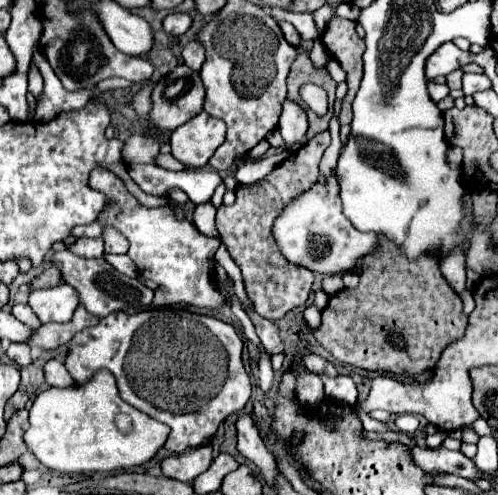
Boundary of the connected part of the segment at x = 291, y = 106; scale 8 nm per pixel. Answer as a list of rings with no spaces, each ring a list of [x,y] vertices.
[[[285,98],[277,128],[279,128],[279,132],[281,132],[281,136],[287,144],[295,144],[295,142],[303,140],[305,132],[307,132],[307,114],[305,114],[305,110],[297,102]]]

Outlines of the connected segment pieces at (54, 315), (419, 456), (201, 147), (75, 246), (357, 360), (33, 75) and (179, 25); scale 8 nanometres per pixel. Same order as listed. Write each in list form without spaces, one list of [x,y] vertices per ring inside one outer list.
[[[59,284],[57,288],[33,290],[29,294],[29,306],[43,324],[69,322],[73,318],[75,308],[79,306],[79,296],[71,286]]]
[[[407,448],[409,456],[413,456],[413,464],[417,464],[423,472],[429,474],[457,474],[463,478],[481,478],[481,472],[475,468],[473,460],[469,460],[467,456],[463,456],[461,452],[455,450],[447,450],[447,448]]]
[[[201,112],[187,124],[175,128],[171,132],[169,144],[173,156],[187,168],[203,168],[223,140],[225,124],[207,112]]]
[[[103,234],[97,238],[77,238],[69,248],[69,252],[77,254],[77,256],[85,256],[85,258],[95,258],[103,254]]]
[[[379,236],[377,248],[361,260],[361,286],[355,290],[343,290],[329,298],[323,310],[323,322],[313,332],[315,340],[339,362],[351,364],[361,370],[381,370],[389,374],[421,374],[433,370],[441,356],[441,350],[453,340],[463,338],[467,328],[467,316],[463,314],[463,304],[459,294],[441,276],[439,262],[435,256],[423,256],[417,262],[409,262],[397,246]]]
[[[31,62],[28,70],[28,92],[35,98],[39,97],[43,91],[43,78],[36,66]]]
[[[171,12],[163,18],[163,28],[171,36],[185,34],[191,28],[191,16],[185,12]]]

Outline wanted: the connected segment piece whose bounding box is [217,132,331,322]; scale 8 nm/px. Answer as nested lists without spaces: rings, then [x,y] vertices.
[[[329,132],[313,136],[301,150],[287,156],[273,172],[269,172],[261,182],[239,186],[237,202],[233,206],[221,206],[217,210],[217,230],[223,244],[227,246],[231,258],[243,272],[245,290],[253,300],[255,312],[267,320],[281,320],[289,310],[303,306],[313,286],[313,272],[303,266],[291,264],[281,256],[277,242],[273,238],[273,220],[285,210],[285,206],[295,200],[301,192],[309,190],[319,178],[319,160],[323,150],[331,144]]]

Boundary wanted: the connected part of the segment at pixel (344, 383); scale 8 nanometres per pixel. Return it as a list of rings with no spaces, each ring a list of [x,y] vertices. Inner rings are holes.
[[[319,374],[319,378],[323,380],[325,396],[329,396],[331,400],[339,400],[349,406],[353,406],[357,402],[357,388],[355,388],[355,382],[351,376]]]

